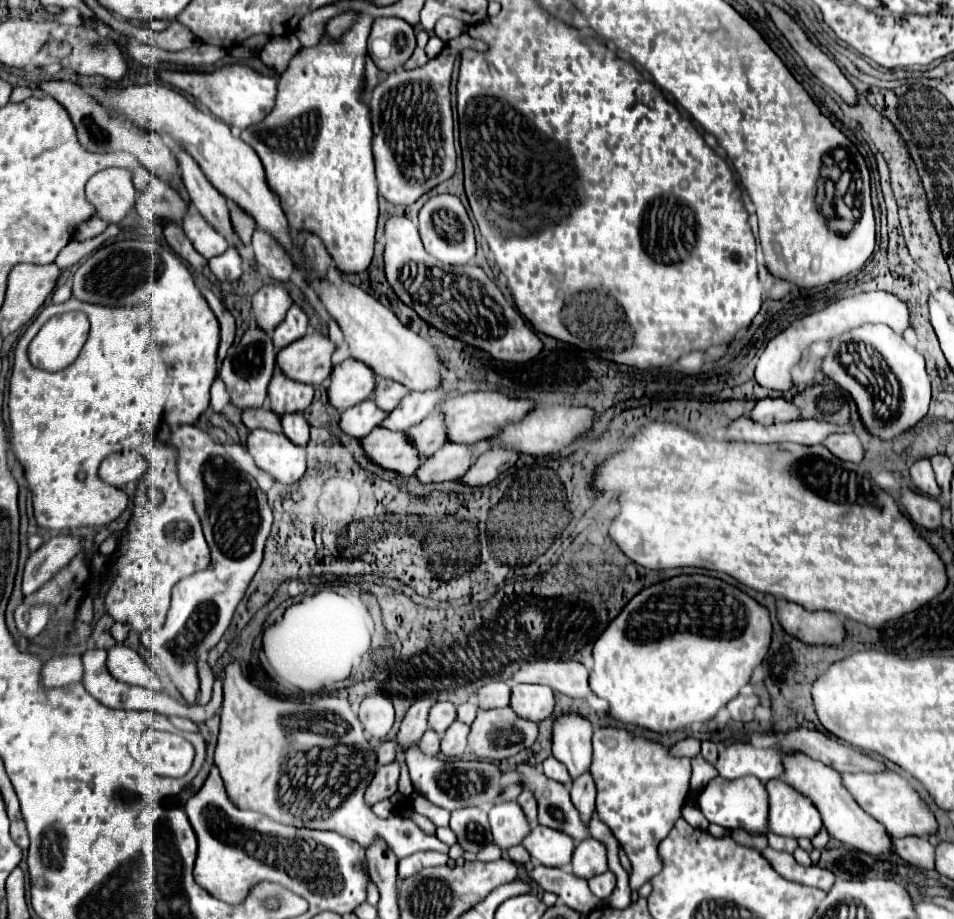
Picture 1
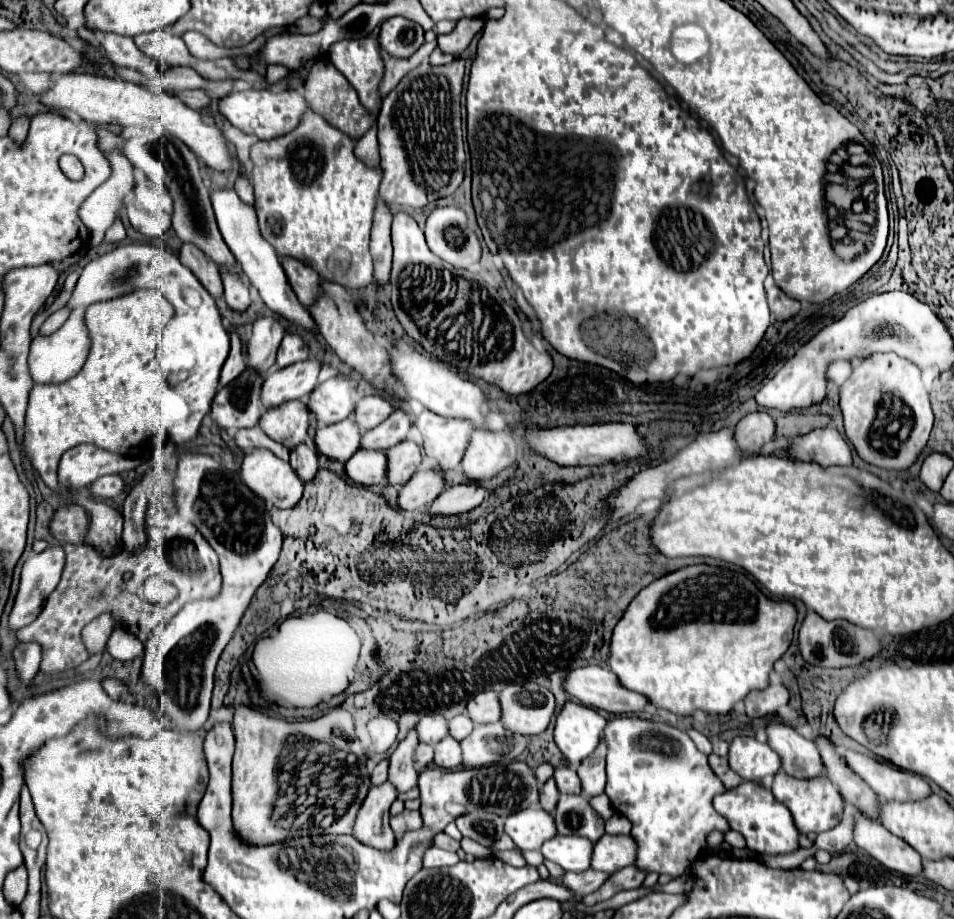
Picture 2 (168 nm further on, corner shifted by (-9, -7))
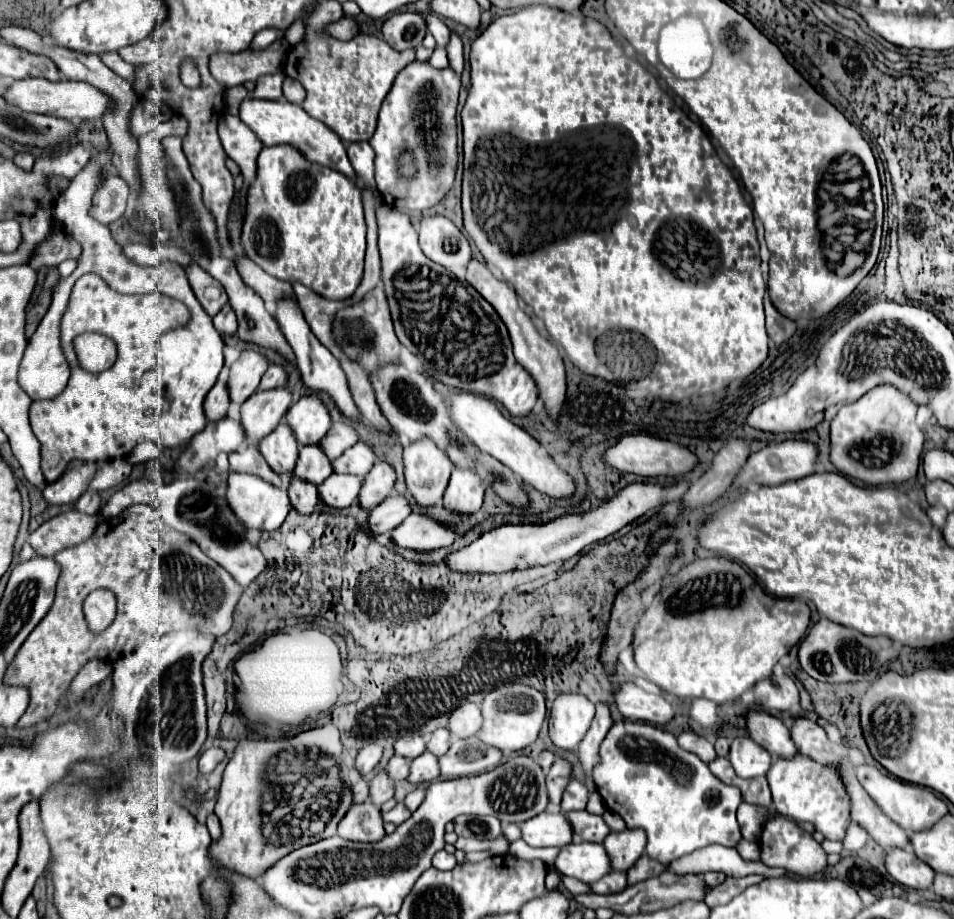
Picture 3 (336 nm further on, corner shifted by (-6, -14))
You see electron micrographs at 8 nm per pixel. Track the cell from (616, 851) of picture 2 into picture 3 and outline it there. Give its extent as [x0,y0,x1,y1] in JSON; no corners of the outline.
[603,829,647,871]

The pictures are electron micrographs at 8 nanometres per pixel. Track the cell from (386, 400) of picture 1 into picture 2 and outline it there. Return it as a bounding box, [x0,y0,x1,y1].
[352,394,394,432]

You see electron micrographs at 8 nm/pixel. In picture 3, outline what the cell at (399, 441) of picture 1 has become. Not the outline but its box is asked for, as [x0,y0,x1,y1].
[319,473,363,509]

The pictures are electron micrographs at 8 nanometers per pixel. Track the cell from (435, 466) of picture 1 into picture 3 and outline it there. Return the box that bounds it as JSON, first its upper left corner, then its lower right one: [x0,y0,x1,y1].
[367,491,413,533]

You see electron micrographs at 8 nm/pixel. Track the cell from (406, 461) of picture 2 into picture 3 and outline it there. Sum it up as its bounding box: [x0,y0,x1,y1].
[359,461,395,507]

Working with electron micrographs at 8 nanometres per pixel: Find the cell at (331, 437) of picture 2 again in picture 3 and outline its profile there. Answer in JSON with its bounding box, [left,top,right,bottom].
[295,445,333,485]

